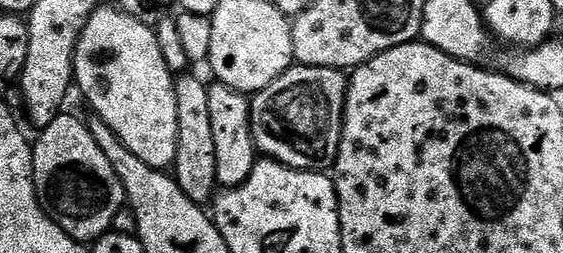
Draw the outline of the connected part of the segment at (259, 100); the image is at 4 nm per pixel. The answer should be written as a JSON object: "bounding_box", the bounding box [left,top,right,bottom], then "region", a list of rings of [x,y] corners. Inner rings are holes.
{"bounding_box":[250,63,348,171],"region":[[[298,63],[286,69],[269,87],[250,98],[256,150],[264,158],[280,161],[291,169],[323,171],[334,166],[343,134],[347,83],[348,78],[337,69]]]}

